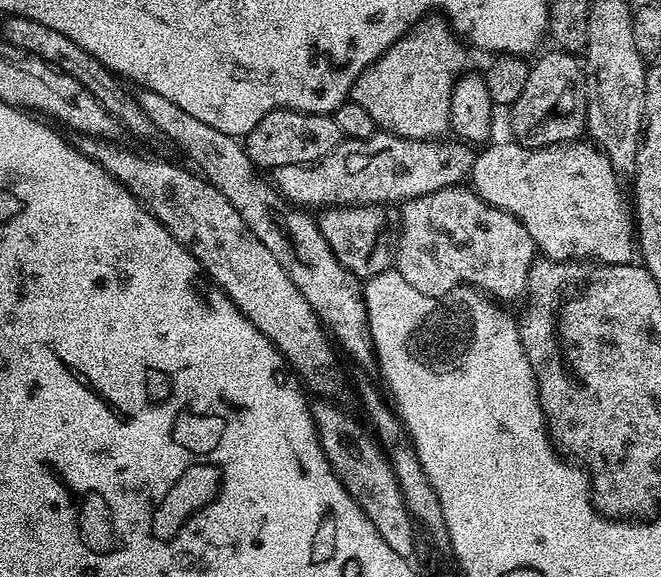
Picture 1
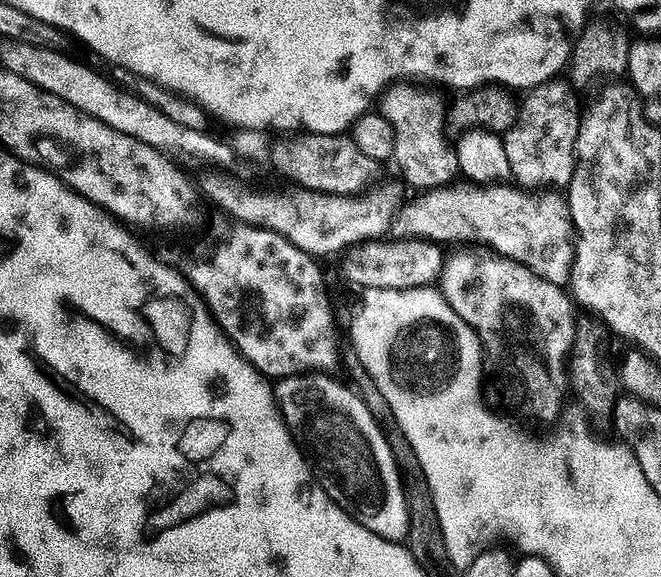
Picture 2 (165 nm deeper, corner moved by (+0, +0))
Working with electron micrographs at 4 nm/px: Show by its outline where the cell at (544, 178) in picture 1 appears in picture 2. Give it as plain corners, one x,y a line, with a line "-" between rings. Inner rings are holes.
453,182
443,188
432,188
421,191
418,195
416,195
418,197
410,202
408,200
407,203
405,203
396,213
390,229
391,235
396,238
412,237
418,240
432,241
433,244
437,244
439,246
446,245
445,243
447,240
472,240
468,242
475,242
477,245
483,246
485,249
497,252
499,256
505,256
514,262
526,265
526,267
528,267
533,274
541,276
541,278
546,282
561,286
567,285
568,276
572,273
572,253
574,251
574,229
572,227
572,215
568,211
567,199
565,199
561,193
559,196
559,194
556,193
559,191
556,190
540,190
535,192
532,190
525,190
520,186
511,186
512,188
504,187
508,186
481,186
471,182

